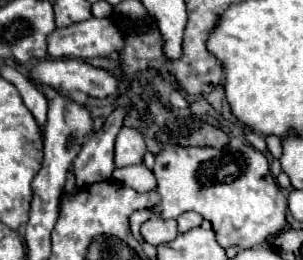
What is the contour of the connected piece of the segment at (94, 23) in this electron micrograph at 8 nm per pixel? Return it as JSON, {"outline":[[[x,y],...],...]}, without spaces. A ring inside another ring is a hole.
{"outline":[[[87,19],[47,35],[47,51],[51,57],[107,57],[123,47],[117,25],[107,19]]]}

